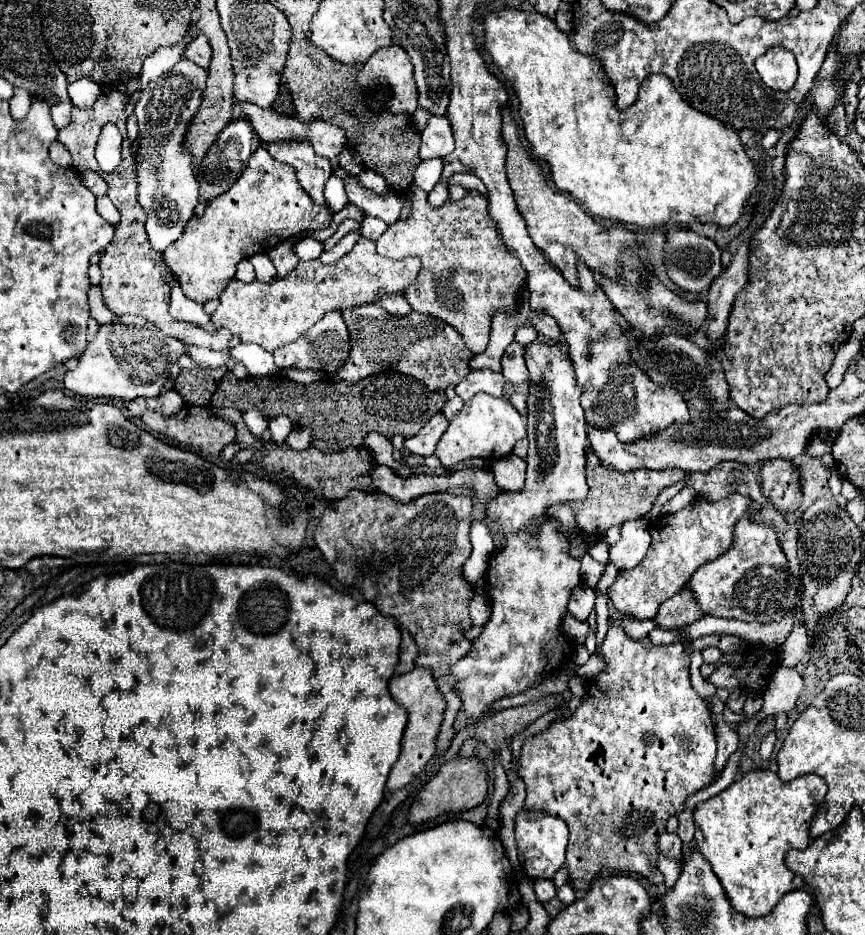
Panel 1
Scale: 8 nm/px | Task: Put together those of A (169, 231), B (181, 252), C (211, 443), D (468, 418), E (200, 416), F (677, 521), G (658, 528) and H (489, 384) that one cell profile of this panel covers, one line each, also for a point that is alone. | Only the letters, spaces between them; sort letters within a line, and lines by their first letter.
A
B
C E
D
F G
H

